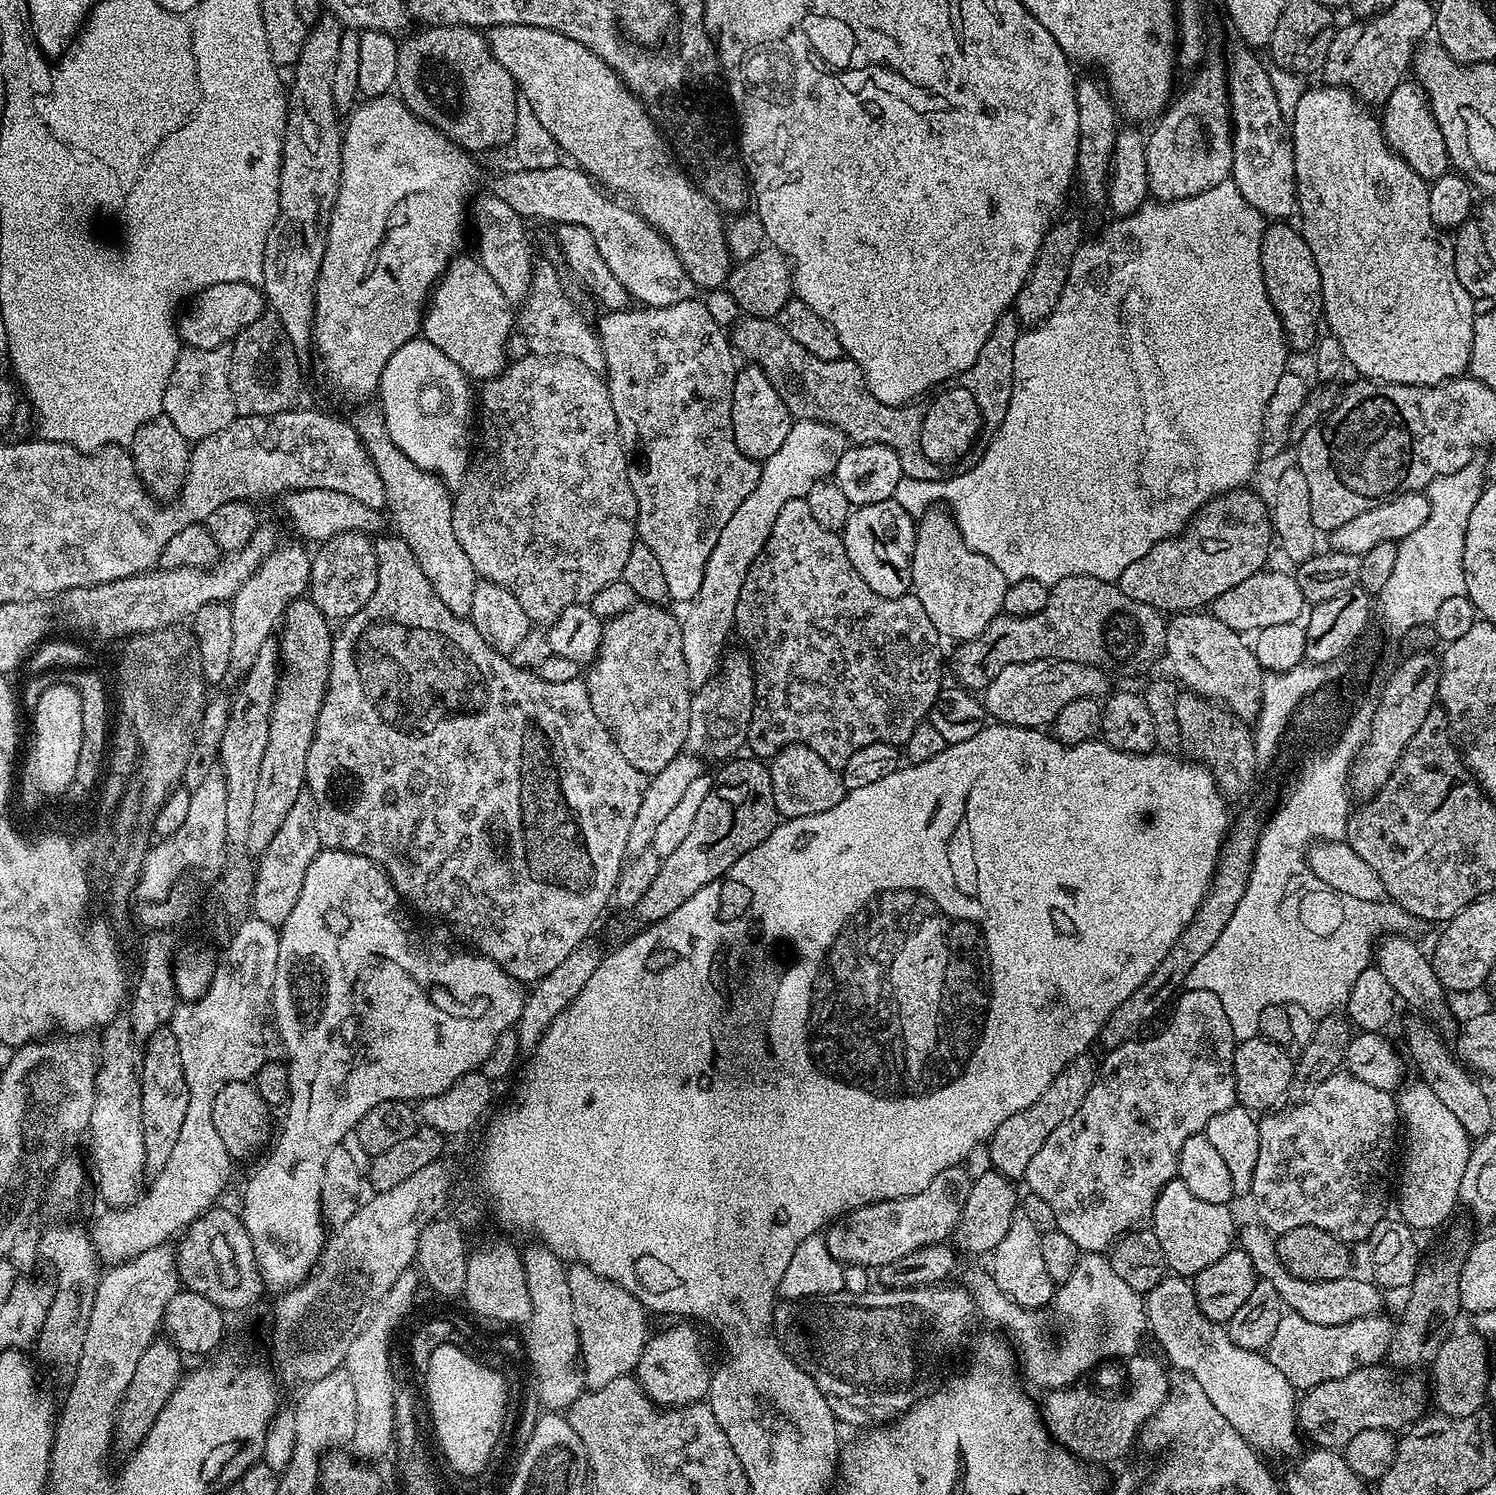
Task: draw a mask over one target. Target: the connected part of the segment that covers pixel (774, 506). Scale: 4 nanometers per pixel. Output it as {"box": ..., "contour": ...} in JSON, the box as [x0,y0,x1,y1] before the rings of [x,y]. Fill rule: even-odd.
{"box":[680,420,849,689],"contour":[[[796,420],[790,426],[790,434],[786,434],[782,446],[778,446],[778,450],[774,450],[774,454],[760,464],[758,486],[750,490],[742,506],[730,514],[730,522],[726,522],[722,534],[718,534],[718,543],[710,554],[710,562],[706,562],[706,574],[702,574],[702,586],[698,586],[695,598],[687,601],[685,608],[688,609],[680,620],[682,658],[686,664],[688,683],[693,689],[701,688],[707,682],[725,653],[724,643],[734,632],[742,582],[766,546],[766,538],[770,538],[782,506],[791,500],[805,499],[814,482],[829,479],[835,473],[838,458],[842,458],[849,447],[848,437],[834,425],[817,420]]]}

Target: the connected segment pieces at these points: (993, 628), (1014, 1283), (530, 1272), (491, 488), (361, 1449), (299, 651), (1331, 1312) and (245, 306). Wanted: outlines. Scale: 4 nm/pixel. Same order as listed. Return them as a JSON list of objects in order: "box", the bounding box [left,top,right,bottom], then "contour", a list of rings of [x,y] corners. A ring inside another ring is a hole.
[{"box":[952,576,1166,690],"contour":[[[1071,576],[1062,578],[1048,590],[1046,606],[1033,616],[995,616],[972,640],[955,645],[956,653],[952,656],[952,672],[956,675],[955,683],[969,690],[983,690],[998,678],[1001,670],[1011,664],[1025,664],[1035,660],[1065,660],[1089,664],[1101,668],[1105,674],[1121,672],[1124,676],[1132,676],[1143,668],[1148,668],[1156,659],[1161,659],[1164,652],[1164,633],[1166,620],[1156,609],[1142,602],[1134,602],[1134,598],[1126,598],[1122,590],[1111,580],[1099,580],[1089,576]]]},{"box":[990,1214,1054,1310],"contour":[[[1022,1214],[1013,1216],[1010,1230],[1006,1230],[1002,1242],[998,1242],[998,1246],[990,1253],[990,1260],[992,1280],[1008,1299],[1025,1310],[1037,1310],[1043,1304],[1044,1307],[1051,1305],[1054,1299],[1054,1282],[1050,1274],[1046,1274],[1046,1265],[1042,1262],[1040,1232],[1034,1230],[1030,1218]]]},{"box":[522,1242,582,1410],"contour":[[[532,1242],[528,1249],[525,1247],[522,1259],[526,1270],[526,1290],[530,1290],[530,1318],[526,1325],[528,1333],[524,1336],[524,1348],[536,1375],[535,1391],[541,1405],[564,1410],[576,1399],[576,1383],[579,1385],[582,1380],[576,1361],[580,1355],[580,1339],[574,1322],[574,1302],[570,1302],[570,1286],[566,1286],[568,1270],[560,1256],[539,1242]]]},{"box":[452,354,638,626],"contour":[[[529,354],[512,360],[500,375],[493,380],[483,381],[481,388],[484,389],[478,392],[478,447],[471,457],[464,481],[455,489],[452,502],[454,535],[458,537],[462,550],[466,550],[466,558],[470,558],[477,577],[498,582],[498,586],[506,586],[506,590],[518,598],[522,610],[526,610],[528,621],[536,626],[550,626],[559,618],[562,610],[575,604],[588,604],[592,596],[602,590],[602,586],[621,579],[626,557],[638,542],[638,506],[630,486],[628,453],[620,442],[618,418],[614,418],[614,406],[610,402],[605,377],[590,370],[590,366],[585,366],[583,362],[578,362],[578,358]]]},{"box":[342,1271,415,1462],"contour":[[[415,1271],[403,1272],[390,1286],[390,1290],[380,1301],[378,1307],[371,1313],[367,1326],[350,1342],[350,1350],[346,1354],[342,1368],[350,1374],[350,1382],[354,1382],[354,1406],[356,1407],[356,1421],[354,1434],[350,1441],[350,1448],[361,1461],[376,1462],[384,1451],[391,1449],[394,1444],[393,1428],[395,1426],[395,1394],[392,1384],[392,1369],[390,1360],[385,1356],[385,1344],[394,1338],[394,1329],[401,1323],[405,1315],[407,1295],[414,1296],[411,1286]]]},{"box":[248,598,333,854],"contour":[[[311,598],[293,600],[284,611],[284,619],[278,628],[280,648],[280,671],[273,698],[272,713],[269,716],[269,738],[262,757],[261,770],[258,775],[258,787],[255,788],[254,810],[251,811],[248,848],[259,854],[266,850],[270,838],[278,834],[286,814],[290,814],[294,802],[298,802],[298,794],[305,791],[306,758],[310,754],[312,739],[316,733],[318,716],[324,705],[324,695],[328,692],[330,678],[330,662],[332,661],[333,625],[314,606]]]},{"box":[1238,1222,1381,1326],"contour":[[[1251,1222],[1239,1229],[1238,1246],[1248,1255],[1252,1269],[1257,1277],[1271,1282],[1278,1290],[1278,1298],[1287,1311],[1306,1318],[1306,1322],[1315,1322],[1317,1326],[1342,1326],[1351,1320],[1377,1315],[1381,1311],[1381,1289],[1371,1279],[1359,1280],[1356,1274],[1349,1274],[1333,1280],[1303,1280],[1286,1270],[1278,1258],[1277,1237],[1269,1232],[1263,1224]]]},{"box":[178,282,266,350],"contour":[[[218,282],[201,290],[192,303],[179,313],[178,331],[187,347],[202,350],[225,347],[235,340],[239,332],[246,330],[250,322],[258,322],[258,318],[266,312],[263,291],[257,285],[246,282]]]}]

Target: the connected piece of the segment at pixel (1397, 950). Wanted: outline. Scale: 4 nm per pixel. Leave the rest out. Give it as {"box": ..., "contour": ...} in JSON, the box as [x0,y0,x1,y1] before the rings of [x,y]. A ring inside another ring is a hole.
{"box":[1374,934,1458,1033],"contour":[[[1388,934],[1375,945],[1374,967],[1382,970],[1383,976],[1394,986],[1397,997],[1401,1001],[1408,1000],[1412,1008],[1417,1008],[1417,1013],[1423,1014],[1441,1033],[1455,1033],[1458,1024],[1452,1021],[1452,1012],[1448,1009],[1449,997],[1446,990],[1438,982],[1438,974],[1434,970],[1429,953],[1423,952],[1418,945],[1404,934]]]}

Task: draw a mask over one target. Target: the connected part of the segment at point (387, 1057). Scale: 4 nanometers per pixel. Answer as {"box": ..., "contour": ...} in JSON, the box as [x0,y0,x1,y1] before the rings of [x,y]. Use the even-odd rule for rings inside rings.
{"box":[270,850,526,1176],"contour":[[[322,850],[310,862],[310,870],[306,870],[306,882],[302,886],[302,894],[298,894],[298,902],[294,902],[294,910],[290,910],[290,918],[280,925],[278,931],[278,962],[274,970],[274,986],[270,1001],[270,1016],[276,1019],[276,1032],[284,1043],[284,1052],[288,1073],[290,1074],[290,1094],[286,1111],[290,1114],[300,1112],[300,1108],[312,1108],[312,1104],[328,1100],[335,1094],[342,1101],[341,1108],[315,1108],[312,1112],[312,1161],[314,1174],[319,1176],[324,1169],[326,1154],[329,1148],[335,1148],[345,1143],[350,1134],[355,1133],[356,1123],[361,1120],[378,1102],[387,1100],[406,1100],[419,1102],[428,1096],[445,1092],[456,1080],[461,1080],[468,1072],[475,1072],[483,1065],[485,1058],[494,1050],[498,1042],[498,1034],[509,1031],[522,1014],[522,1006],[526,992],[521,981],[515,980],[502,966],[498,966],[490,958],[481,956],[475,951],[451,952],[448,948],[438,945],[428,945],[424,936],[412,925],[409,913],[402,907],[400,895],[390,882],[390,878],[379,864],[368,860],[365,856],[349,852],[333,852]]]}

